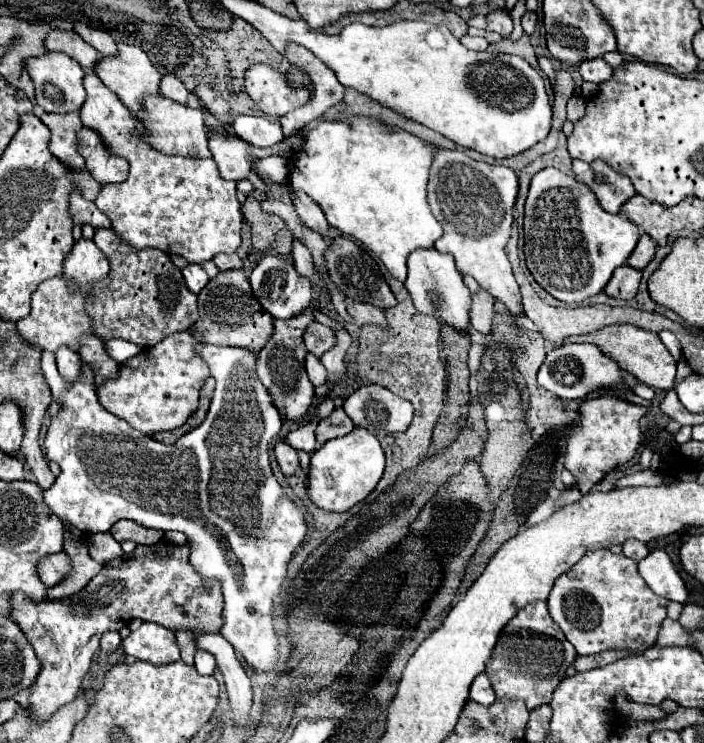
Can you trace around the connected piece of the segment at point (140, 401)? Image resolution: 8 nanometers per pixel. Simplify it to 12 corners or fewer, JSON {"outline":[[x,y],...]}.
{"outline":[[188,331],[98,387],[144,435],[186,423],[210,377]]}

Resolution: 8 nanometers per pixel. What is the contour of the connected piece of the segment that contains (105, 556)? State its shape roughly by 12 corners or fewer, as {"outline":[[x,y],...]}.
{"outline":[[110,533],[88,537],[90,555],[102,565],[124,555]]}

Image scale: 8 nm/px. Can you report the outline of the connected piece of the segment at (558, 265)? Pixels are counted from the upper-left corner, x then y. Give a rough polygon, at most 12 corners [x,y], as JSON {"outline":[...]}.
{"outline":[[554,167],[526,199],[526,267],[564,303],[598,295],[640,237]]}

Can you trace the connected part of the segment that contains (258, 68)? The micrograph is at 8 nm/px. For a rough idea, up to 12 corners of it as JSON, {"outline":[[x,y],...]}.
{"outline":[[264,63],[246,71],[244,89],[262,113],[284,117],[310,101]]}

